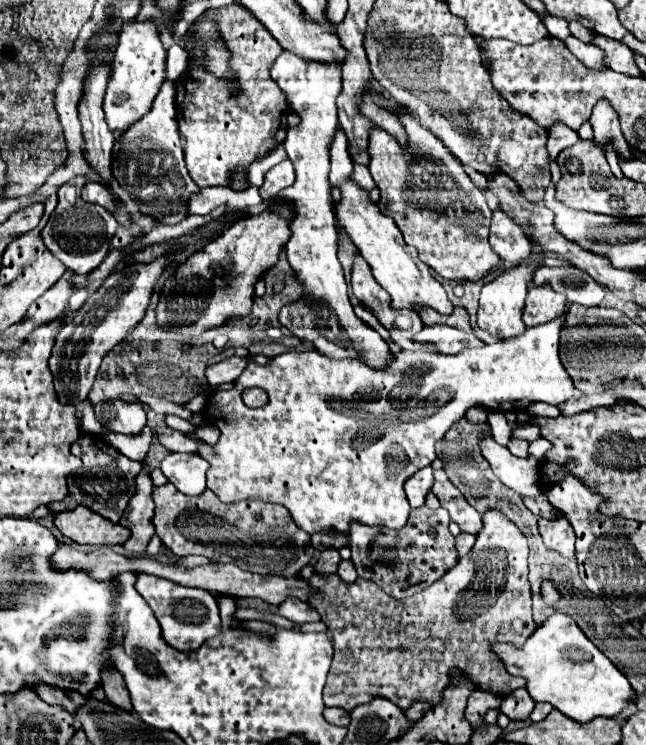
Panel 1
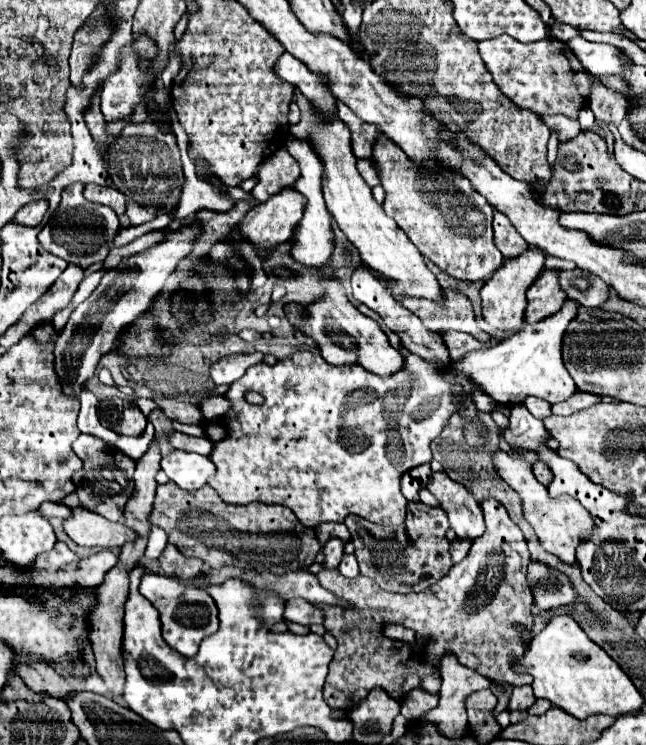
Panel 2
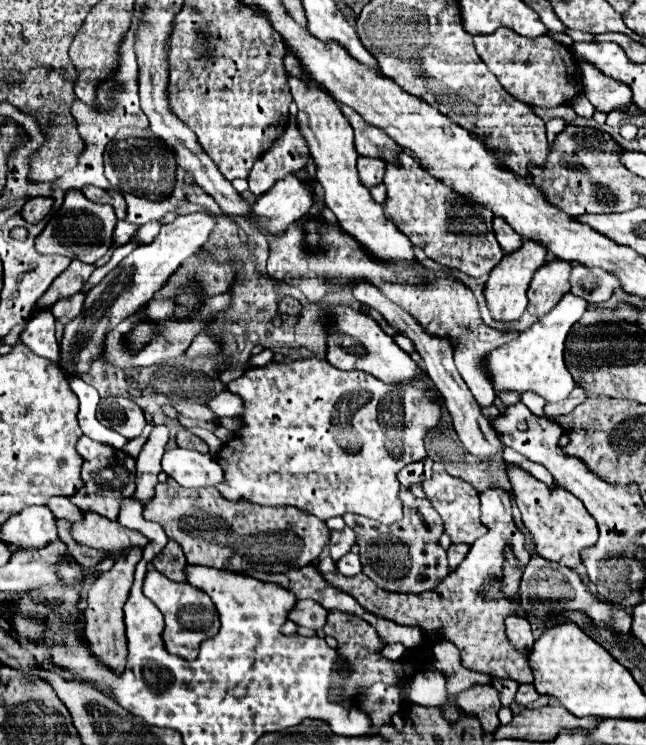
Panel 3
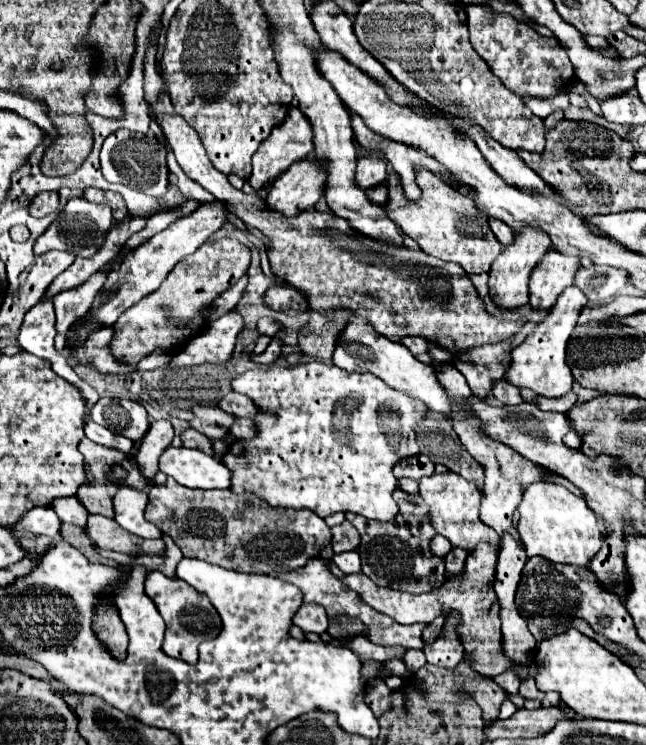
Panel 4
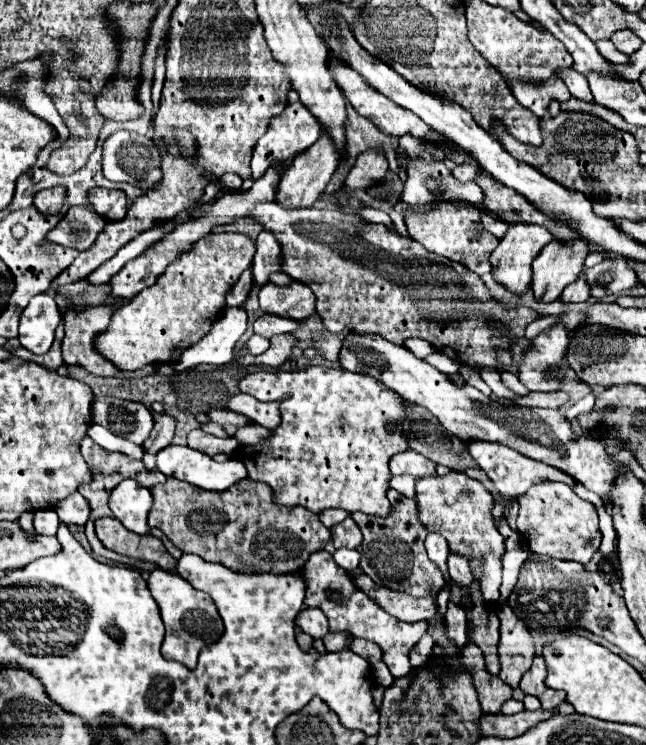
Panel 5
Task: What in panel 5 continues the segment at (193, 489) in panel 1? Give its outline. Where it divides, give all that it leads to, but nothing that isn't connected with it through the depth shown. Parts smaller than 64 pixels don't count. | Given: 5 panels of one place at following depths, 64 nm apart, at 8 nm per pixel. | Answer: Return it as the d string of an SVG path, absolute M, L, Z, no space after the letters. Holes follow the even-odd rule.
M170 444L168 448L162 448L156 454L156 466L166 476L176 476L180 480L186 480L186 482L198 486L198 488L216 490L216 492L222 492L222 490L230 488L236 480L248 476L246 468L244 468L244 462L236 460L234 456L228 458L226 462L216 462L212 456L208 456L208 454L200 452L200 450L192 450L188 446L176 446L176 444Z

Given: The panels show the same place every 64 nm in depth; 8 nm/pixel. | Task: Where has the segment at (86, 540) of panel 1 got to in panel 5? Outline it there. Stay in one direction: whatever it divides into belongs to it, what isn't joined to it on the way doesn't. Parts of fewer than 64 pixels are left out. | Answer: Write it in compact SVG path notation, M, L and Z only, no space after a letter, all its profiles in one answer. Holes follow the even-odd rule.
M114 518L96 520L96 536L108 550L134 560L152 562L168 572L176 572L178 560L170 556L162 540L154 536L136 536L136 532L128 532L128 528L124 528Z

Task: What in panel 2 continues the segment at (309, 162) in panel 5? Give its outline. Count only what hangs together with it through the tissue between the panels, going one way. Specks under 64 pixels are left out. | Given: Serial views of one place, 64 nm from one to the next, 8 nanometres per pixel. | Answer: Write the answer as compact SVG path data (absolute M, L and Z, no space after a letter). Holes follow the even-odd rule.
M292 186L288 188L282 188L276 196L272 196L270 200L266 200L264 204L256 204L244 218L242 222L238 224L238 228L234 228L234 234L232 234L232 240L240 240L240 238L246 238L250 240L252 244L258 244L260 250L258 254L264 254L264 250L280 244L280 242L286 242L292 238L292 232L294 232L294 226L300 222L300 216L304 214L304 196L300 196L300 192L292 192Z

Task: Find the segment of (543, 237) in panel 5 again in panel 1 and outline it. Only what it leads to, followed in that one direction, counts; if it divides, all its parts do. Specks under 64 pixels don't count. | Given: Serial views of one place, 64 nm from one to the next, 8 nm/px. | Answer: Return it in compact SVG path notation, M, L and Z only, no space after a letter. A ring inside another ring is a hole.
M524 260L512 268L502 270L500 276L496 276L492 282L482 286L480 292L480 308L478 308L478 326L500 336L500 338L514 338L524 332L524 322L522 322L522 310L524 310L524 300L528 286L532 284L532 272L540 268L540 260Z

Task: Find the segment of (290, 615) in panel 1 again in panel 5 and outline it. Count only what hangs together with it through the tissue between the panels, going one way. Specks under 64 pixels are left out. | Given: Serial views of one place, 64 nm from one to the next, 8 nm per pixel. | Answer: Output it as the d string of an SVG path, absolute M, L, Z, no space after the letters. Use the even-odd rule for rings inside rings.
M304 608L296 616L296 624L312 638L324 638L328 634L328 620L318 608Z

